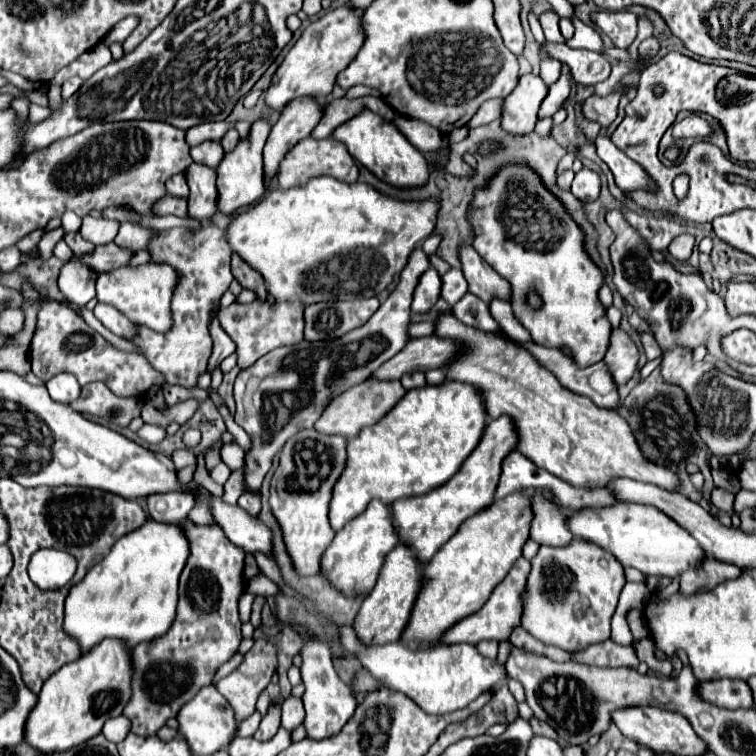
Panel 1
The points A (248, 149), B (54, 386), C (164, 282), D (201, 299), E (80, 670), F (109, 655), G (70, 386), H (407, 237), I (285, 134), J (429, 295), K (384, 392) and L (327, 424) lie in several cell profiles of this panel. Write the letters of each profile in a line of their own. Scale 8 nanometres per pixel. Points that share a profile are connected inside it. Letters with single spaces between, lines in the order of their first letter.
A
B G
C
D
E F
H
I
J
K L

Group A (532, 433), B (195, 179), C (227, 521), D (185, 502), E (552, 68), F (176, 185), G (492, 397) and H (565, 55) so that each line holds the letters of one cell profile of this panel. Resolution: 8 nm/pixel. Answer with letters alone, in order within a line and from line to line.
A G
B
C
D
E
F
H

